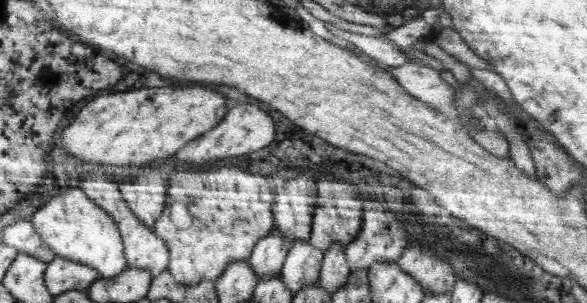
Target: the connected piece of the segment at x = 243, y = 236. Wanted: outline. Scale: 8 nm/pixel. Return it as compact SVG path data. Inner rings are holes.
M236 167L216 168L206 173L174 173L170 175L166 209L154 223L154 231L162 238L169 249L169 271L175 282L182 285L196 285L202 280L215 281L225 273L232 261L249 260L254 247L264 240L266 235L276 228L276 219L272 217L274 193L268 187L268 181L262 175L254 175ZM174 201L188 205L192 213L192 223L186 229L179 229L170 218L170 207Z

